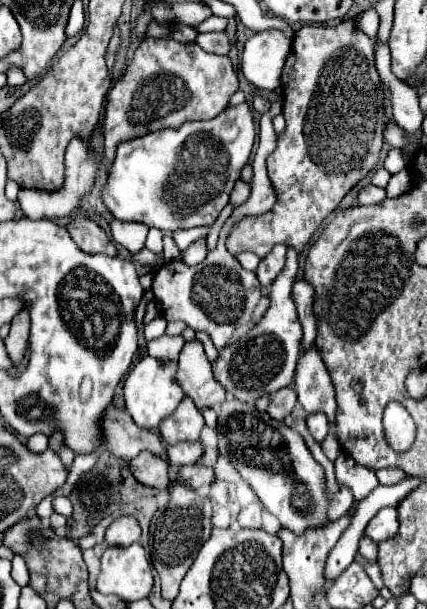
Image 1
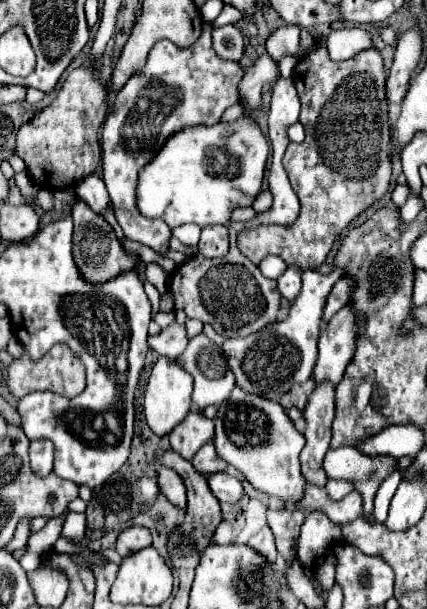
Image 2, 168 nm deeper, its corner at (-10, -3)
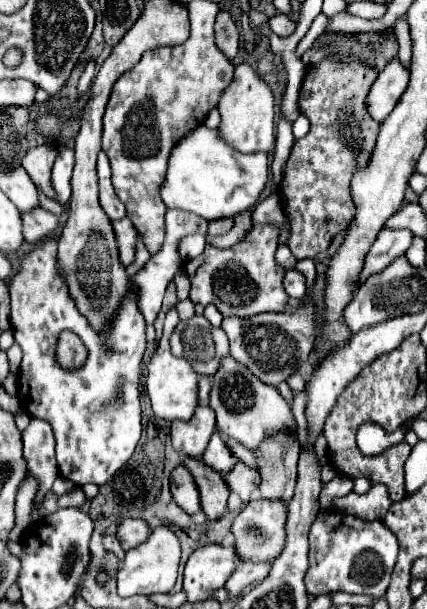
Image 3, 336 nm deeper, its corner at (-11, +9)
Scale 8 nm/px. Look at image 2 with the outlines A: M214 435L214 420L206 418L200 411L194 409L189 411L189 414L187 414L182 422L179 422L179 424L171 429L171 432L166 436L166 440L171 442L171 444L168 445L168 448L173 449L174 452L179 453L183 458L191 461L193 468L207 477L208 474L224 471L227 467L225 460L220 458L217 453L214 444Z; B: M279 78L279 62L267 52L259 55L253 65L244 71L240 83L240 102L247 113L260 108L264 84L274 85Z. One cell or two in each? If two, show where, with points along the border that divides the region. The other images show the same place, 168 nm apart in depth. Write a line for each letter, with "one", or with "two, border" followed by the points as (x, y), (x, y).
A: two, border (213, 441), (207, 441), (189, 460)
B: one

